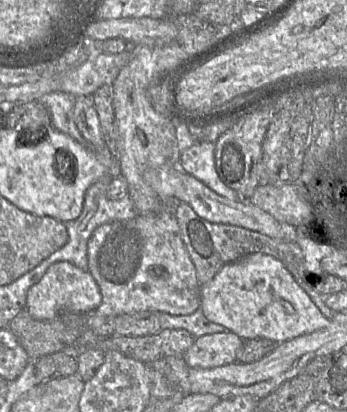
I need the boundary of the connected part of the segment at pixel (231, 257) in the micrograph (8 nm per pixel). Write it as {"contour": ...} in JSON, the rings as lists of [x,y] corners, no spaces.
{"contour":[[[185,202],[175,205],[175,216],[185,247],[197,271],[200,286],[211,281],[224,265],[253,253],[264,253],[280,260],[297,283],[307,281],[309,273],[306,270],[304,253],[297,243],[275,239],[236,225],[211,223],[200,217]]]}

